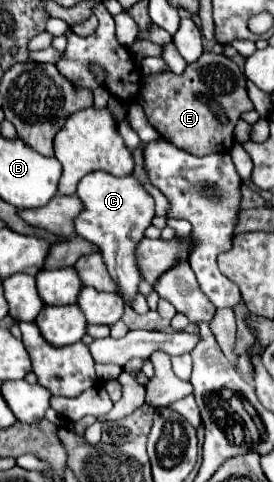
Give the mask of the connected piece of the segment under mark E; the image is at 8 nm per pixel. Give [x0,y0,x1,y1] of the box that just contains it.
[140,53,254,155]

